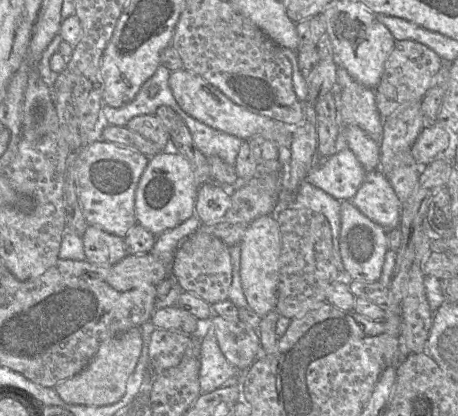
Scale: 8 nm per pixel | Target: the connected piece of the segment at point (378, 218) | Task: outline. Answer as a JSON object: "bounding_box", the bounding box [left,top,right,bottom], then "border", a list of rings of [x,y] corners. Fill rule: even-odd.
{"bounding_box":[351,171,402,231],"border":[[[379,171],[366,174],[351,202],[387,231],[400,225],[402,204],[388,179]]]}

